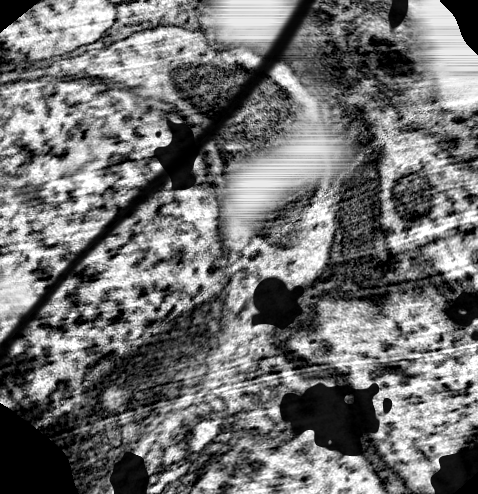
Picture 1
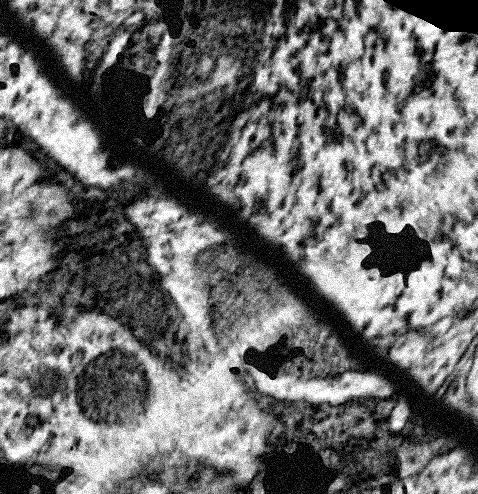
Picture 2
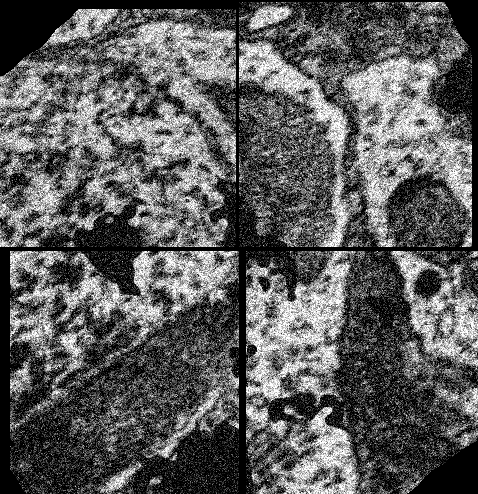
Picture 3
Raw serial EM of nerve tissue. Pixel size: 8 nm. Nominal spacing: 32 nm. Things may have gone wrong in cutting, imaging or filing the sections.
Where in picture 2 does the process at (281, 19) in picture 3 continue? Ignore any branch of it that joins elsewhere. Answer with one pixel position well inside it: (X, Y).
(399, 418)

